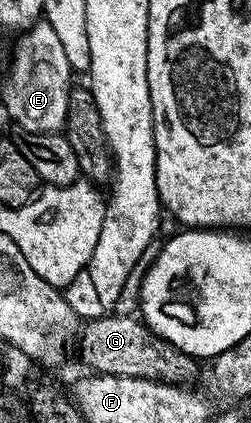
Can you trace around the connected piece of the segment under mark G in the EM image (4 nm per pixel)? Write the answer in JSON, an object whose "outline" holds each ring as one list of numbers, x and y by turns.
{"outline":[[107,314,89,320,80,336,80,356,91,371,105,376,133,376,147,380,161,380,167,384,191,385,196,376,197,357,178,350,161,336,148,329,143,319,133,316]]}

